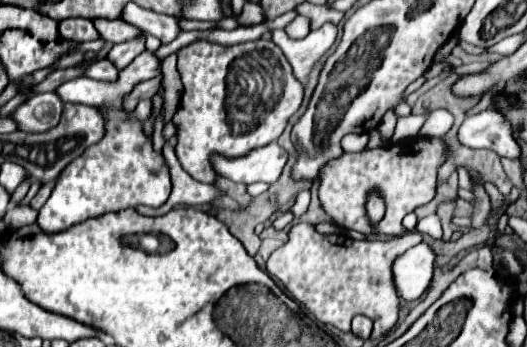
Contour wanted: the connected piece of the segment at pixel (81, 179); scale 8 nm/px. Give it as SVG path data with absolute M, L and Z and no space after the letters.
M143 51L119 73L115 83L95 81L95 95L89 95L87 105L109 107L107 109L107 125L105 137L101 143L89 147L81 157L73 159L69 167L61 173L51 197L39 209L37 225L43 233L59 233L69 229L69 225L83 223L89 217L99 217L109 211L121 211L135 205L161 207L171 193L169 169L165 165L163 155L155 153L151 141L143 135L139 121L129 121L127 113L121 109L121 97L129 93L137 83L145 79L153 79L161 73L161 59L151 51Z

